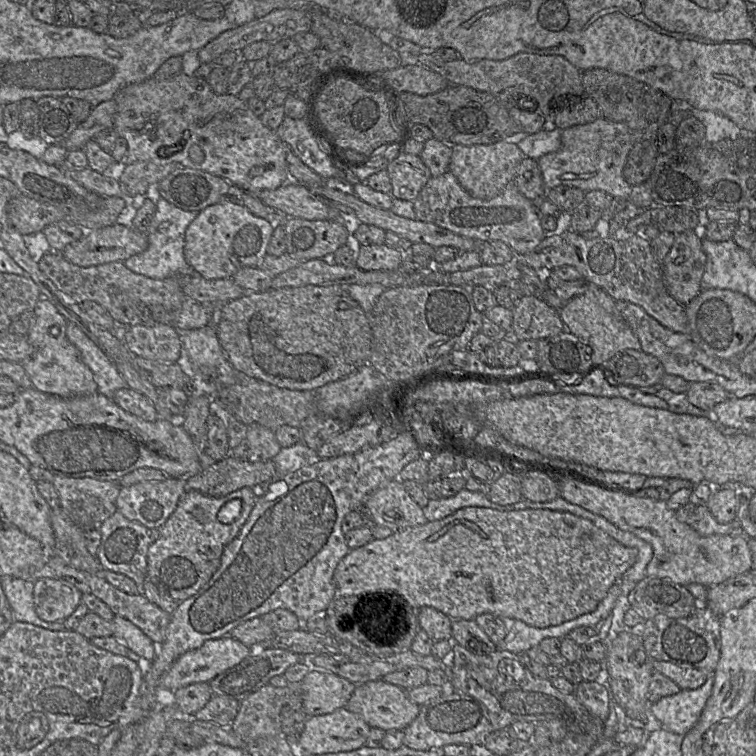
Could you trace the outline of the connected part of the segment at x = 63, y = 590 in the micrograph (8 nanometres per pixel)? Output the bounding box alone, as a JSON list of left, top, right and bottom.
[34,578,82,622]

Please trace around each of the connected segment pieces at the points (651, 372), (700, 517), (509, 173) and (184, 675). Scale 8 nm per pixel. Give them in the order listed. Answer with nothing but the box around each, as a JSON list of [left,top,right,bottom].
[[596,349,666,388],[675,503,746,537],[449,140,524,199],[160,635,250,705]]

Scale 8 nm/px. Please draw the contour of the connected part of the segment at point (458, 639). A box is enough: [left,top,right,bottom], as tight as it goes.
[451,619,497,655]

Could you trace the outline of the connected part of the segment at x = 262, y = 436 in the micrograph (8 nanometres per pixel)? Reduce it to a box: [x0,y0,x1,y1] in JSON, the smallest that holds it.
[246,423,282,462]

